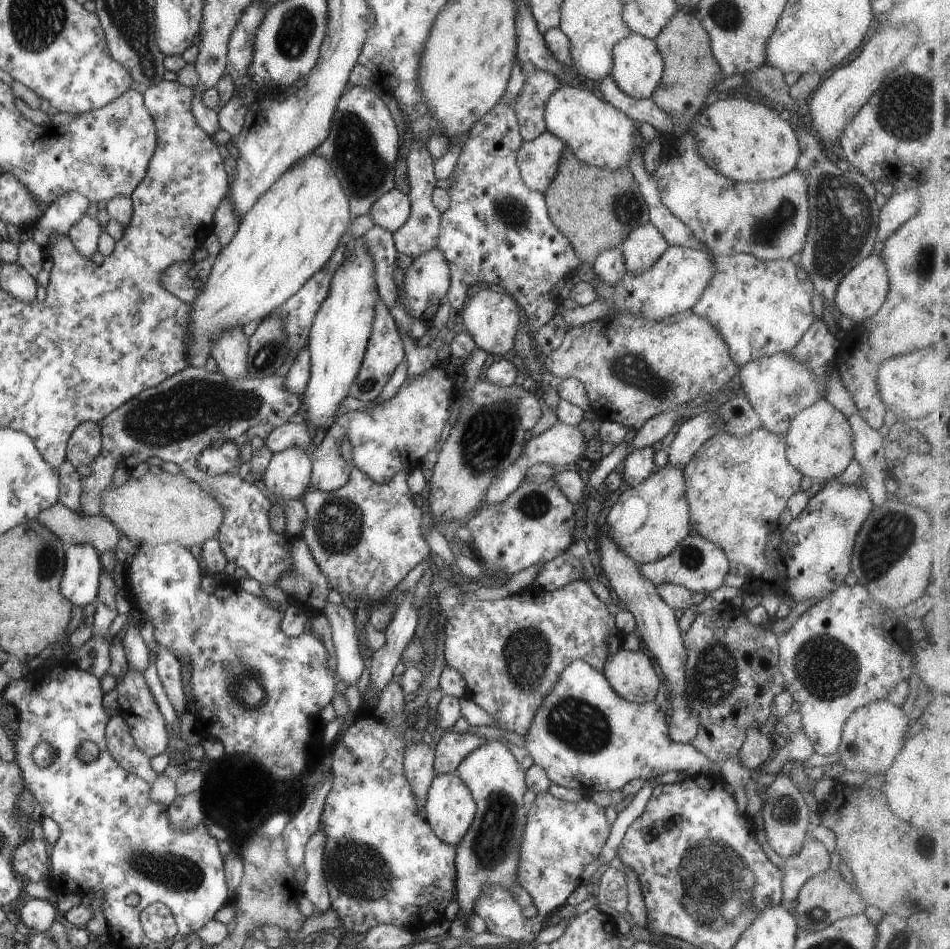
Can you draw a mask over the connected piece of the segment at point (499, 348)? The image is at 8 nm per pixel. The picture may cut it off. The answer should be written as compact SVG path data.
M481 289L468 297L461 309L462 320L477 347L490 354L511 355L520 324L520 306L512 295Z

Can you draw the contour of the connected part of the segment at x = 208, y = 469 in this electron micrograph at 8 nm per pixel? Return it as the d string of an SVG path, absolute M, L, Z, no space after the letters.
M226 440L222 446L208 446L198 455L198 468L209 475L225 475L237 468L242 441Z

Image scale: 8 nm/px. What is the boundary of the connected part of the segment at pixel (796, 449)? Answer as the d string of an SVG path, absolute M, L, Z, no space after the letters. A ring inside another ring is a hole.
M824 397L792 417L786 433L788 462L811 480L834 479L848 468L855 455L854 430L847 416Z

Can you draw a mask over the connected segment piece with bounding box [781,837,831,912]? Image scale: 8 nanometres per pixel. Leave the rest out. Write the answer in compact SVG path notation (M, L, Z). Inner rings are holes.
M809 837L800 854L785 859L781 869L783 871L782 908L793 912L800 888L809 878L829 868L830 855L824 843Z

